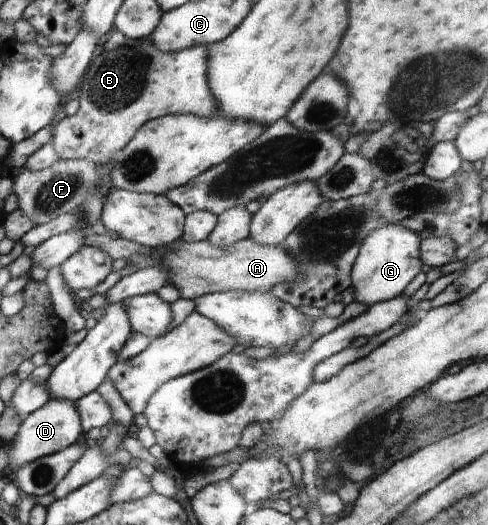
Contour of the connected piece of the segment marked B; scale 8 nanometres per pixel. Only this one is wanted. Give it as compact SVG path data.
M113 30L98 47L97 54L81 77L80 107L75 114L57 118L51 144L59 159L91 160L105 166L131 141L147 121L165 115L217 114L218 104L208 81L208 45L164 53L145 37L133 40Z

